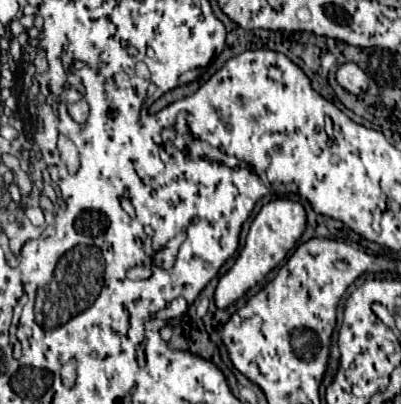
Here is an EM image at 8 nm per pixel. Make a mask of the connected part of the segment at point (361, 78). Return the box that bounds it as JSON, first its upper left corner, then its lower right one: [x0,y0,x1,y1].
[337,63,369,95]

